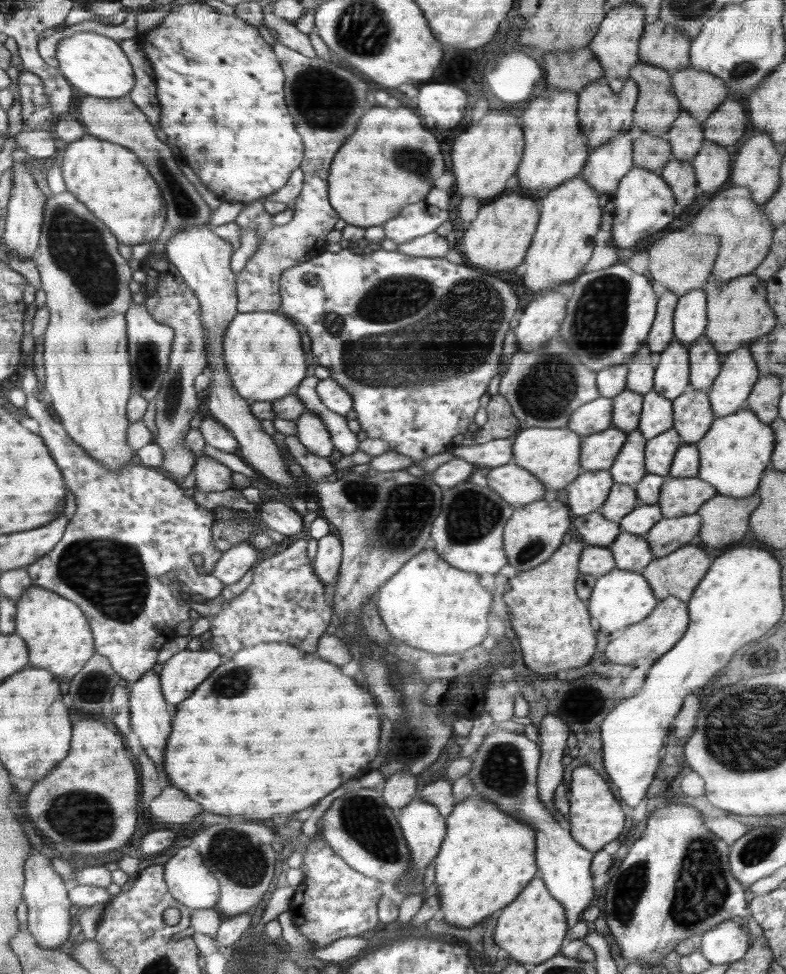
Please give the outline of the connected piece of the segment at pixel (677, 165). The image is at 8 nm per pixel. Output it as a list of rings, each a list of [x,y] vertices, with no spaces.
[[[670,158],[660,173],[670,186],[676,199],[674,214],[680,214],[694,202],[694,190],[697,186],[697,175],[690,162]]]

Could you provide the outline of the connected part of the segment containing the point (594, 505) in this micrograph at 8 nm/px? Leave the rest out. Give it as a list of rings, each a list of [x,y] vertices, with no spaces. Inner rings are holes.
[[[609,470],[582,472],[568,486],[567,506],[574,516],[584,516],[600,510],[616,480]]]

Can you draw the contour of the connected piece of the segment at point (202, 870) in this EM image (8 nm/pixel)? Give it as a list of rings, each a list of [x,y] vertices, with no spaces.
[[[186,846],[186,848],[176,850],[176,856],[171,856],[163,865],[166,866],[166,886],[174,899],[182,902],[184,906],[190,907],[191,910],[216,908],[218,897],[220,897],[219,882],[204,864],[196,846]]]

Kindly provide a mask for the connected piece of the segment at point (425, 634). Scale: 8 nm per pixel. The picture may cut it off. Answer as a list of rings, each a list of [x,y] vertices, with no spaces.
[[[431,547],[418,554],[376,592],[378,612],[386,630],[412,648],[434,654],[465,652],[481,644],[488,632],[492,593],[480,583],[480,574],[450,566]]]

